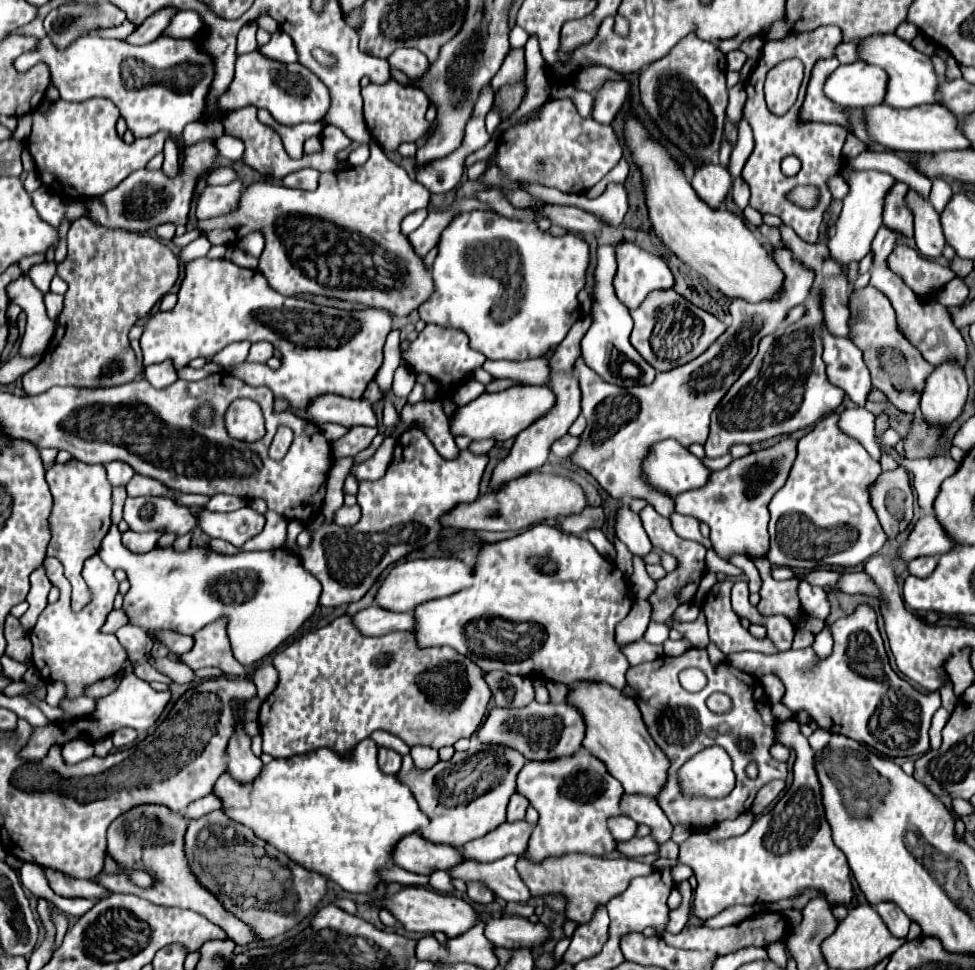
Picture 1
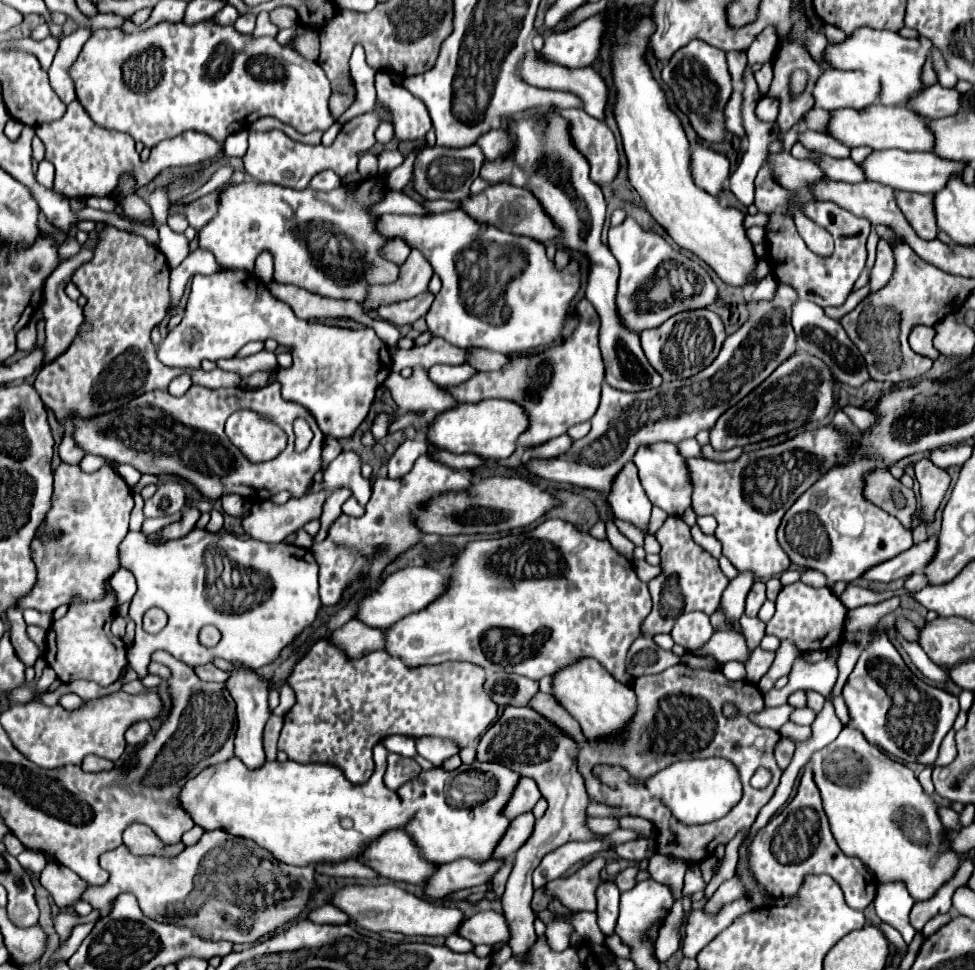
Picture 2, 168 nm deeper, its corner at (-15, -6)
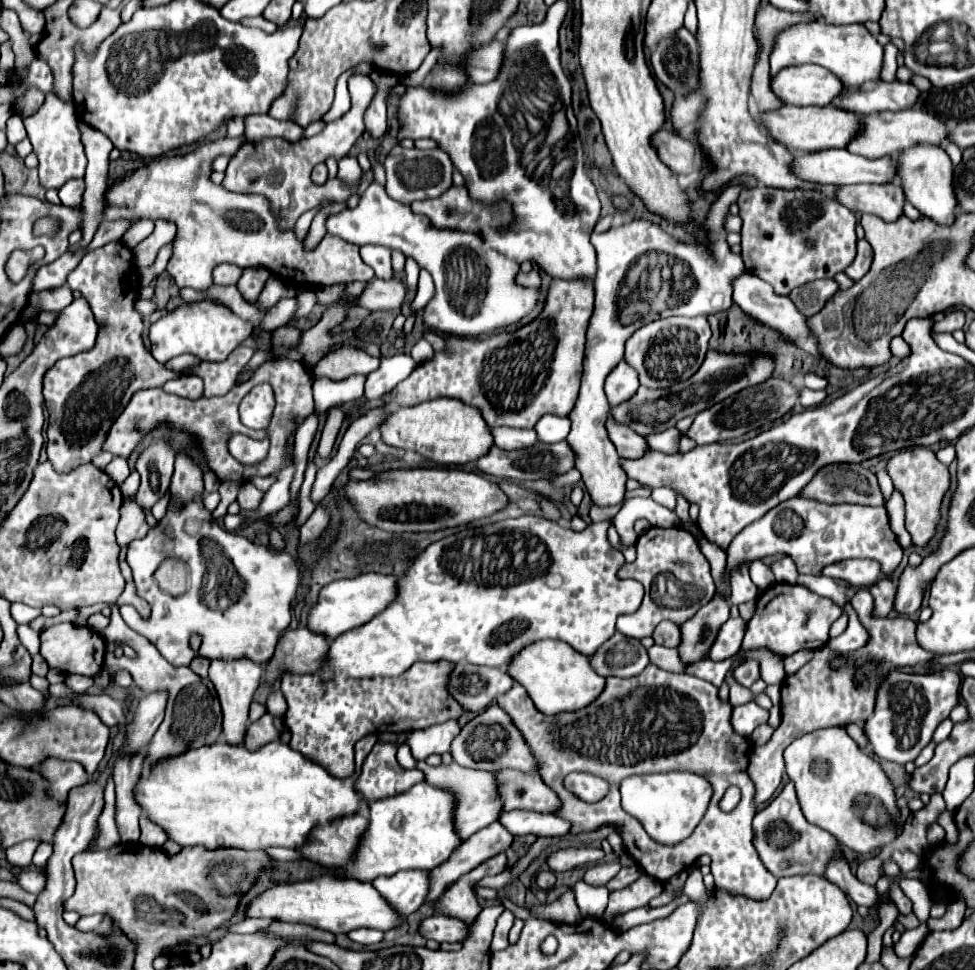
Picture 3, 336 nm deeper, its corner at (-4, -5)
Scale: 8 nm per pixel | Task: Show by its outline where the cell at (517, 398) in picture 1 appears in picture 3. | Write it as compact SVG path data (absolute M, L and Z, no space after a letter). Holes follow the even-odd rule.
M433 399L419 403L415 407L403 407L389 415L381 425L381 439L387 445L417 451L425 459L443 463L443 465L465 465L469 461L481 459L493 447L493 435L481 415L473 405L463 403L461 399Z

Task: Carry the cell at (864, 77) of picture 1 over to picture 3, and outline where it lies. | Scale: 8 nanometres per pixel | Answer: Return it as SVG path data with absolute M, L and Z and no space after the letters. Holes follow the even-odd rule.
M799 65L787 67L771 79L771 89L787 105L825 107L843 93L845 85L825 67Z

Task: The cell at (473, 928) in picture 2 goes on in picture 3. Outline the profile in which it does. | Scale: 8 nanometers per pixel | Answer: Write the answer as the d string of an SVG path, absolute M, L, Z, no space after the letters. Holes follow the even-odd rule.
M433 915L421 921L419 933L439 943L461 943L469 937L469 923L461 923L461 919L453 919L447 915Z

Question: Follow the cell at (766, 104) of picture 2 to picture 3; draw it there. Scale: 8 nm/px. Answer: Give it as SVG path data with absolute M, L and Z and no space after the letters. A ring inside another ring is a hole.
M823 21L799 23L799 25L787 27L777 35L775 47L771 53L771 75L777 75L781 67L793 67L801 63L821 65L833 71L845 83L845 87L855 89L865 83L881 81L883 47L861 23L853 23L853 25L827 25Z

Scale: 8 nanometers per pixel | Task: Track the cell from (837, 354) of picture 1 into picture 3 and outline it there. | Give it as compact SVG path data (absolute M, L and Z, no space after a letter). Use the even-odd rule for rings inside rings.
M753 273L741 275L739 279L735 279L733 285L735 285L735 287L733 287L733 301L735 301L745 313L749 313L749 315L755 317L757 321L769 325L771 329L779 331L783 337L787 337L793 345L797 345L797 347L803 349L805 353L809 353L809 355L813 355L813 357L825 361L825 357L821 355L821 351L819 351L819 347L817 347L817 339L813 339L813 335L807 333L807 331L809 331L809 329L807 329L807 327L809 327L807 317L795 307L795 303L793 303L789 297L777 295L777 293L773 291L773 287L769 287L769 283L765 283L763 279L759 279L759 277L753 275Z

